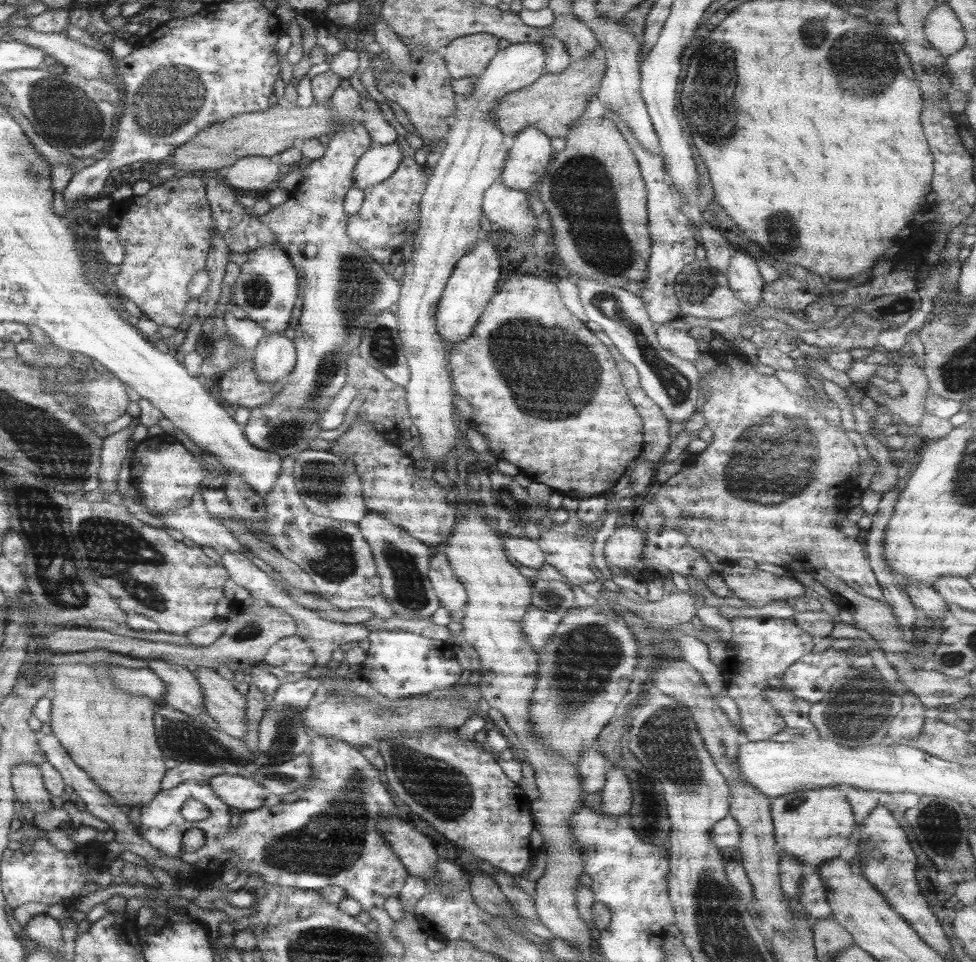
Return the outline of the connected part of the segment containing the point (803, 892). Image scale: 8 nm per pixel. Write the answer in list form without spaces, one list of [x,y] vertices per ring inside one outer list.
[[[806,873],[800,882],[798,900],[812,918],[828,919],[831,910],[827,901],[827,887],[818,873]]]

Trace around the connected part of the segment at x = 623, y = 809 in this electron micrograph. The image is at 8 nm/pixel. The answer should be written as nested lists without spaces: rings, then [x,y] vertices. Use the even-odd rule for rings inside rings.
[[[610,765],[605,776],[604,788],[600,791],[602,803],[599,810],[604,812],[606,817],[622,817],[628,815],[632,807],[632,789],[630,781],[621,765]]]

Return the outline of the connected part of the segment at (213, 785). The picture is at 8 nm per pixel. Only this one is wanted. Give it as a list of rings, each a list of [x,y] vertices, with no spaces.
[[[232,770],[209,778],[210,788],[228,807],[241,812],[258,810],[265,804],[264,787],[254,778],[232,774]]]

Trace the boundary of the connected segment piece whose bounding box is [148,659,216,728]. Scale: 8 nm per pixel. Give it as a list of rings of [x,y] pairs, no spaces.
[[[150,659],[148,666],[164,681],[166,706],[184,714],[201,716],[210,728],[216,728],[216,721],[207,714],[203,703],[203,692],[197,681],[195,671],[184,666],[174,666],[162,659]]]

